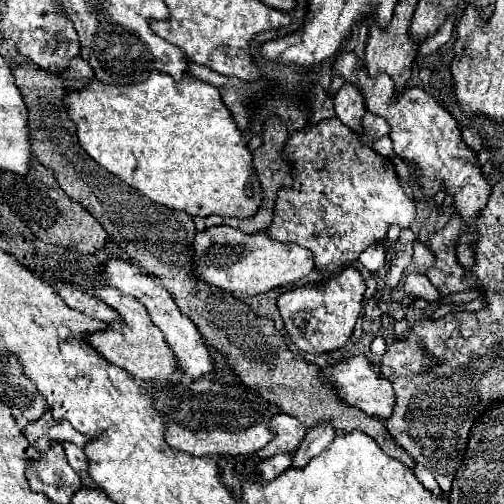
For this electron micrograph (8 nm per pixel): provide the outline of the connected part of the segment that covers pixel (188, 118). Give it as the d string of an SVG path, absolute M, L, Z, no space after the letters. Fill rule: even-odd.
M152 72L150 78L142 84L132 84L132 86L104 86L100 84L98 80L92 80L86 90L80 90L80 92L66 92L66 98L64 98L66 106L68 106L68 114L70 118L74 120L74 124L78 126L78 140L80 140L80 146L100 164L104 166L108 172L116 174L120 180L124 180L126 184L130 184L132 188L136 188L138 192L142 192L144 196L148 196L152 202L158 202L158 204L164 204L172 210L182 210L182 212L188 212L190 216L200 216L200 218L206 218L206 216L234 216L234 218L250 218L252 214L256 214L256 210L260 208L262 204L262 188L260 188L260 182L256 178L256 172L252 170L252 152L248 150L246 142L242 140L242 132L238 130L230 110L224 106L222 98L220 98L220 92L208 84L208 82L202 82L198 78L184 78L182 82L174 82L168 74L160 74L160 72Z

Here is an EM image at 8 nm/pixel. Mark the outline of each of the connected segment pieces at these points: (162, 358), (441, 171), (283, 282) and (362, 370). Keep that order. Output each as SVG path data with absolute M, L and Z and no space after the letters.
M92 284L92 290L94 290L94 296L98 300L102 300L106 306L116 310L122 318L122 320L108 322L108 326L100 332L84 334L84 340L88 344L92 344L92 348L96 352L100 352L102 358L106 358L110 364L116 364L118 368L122 368L122 370L126 370L126 372L130 372L130 374L134 374L142 380L168 382L170 376L180 372L172 350L166 346L166 340L160 334L160 330L152 324L144 304L140 304L132 296L126 296L126 294L118 292L116 288L106 288L106 286L100 286L100 284Z
M344 52L336 58L332 66L332 78L336 82L330 84L330 94L334 96L344 80L348 84L354 84L360 88L368 112L386 118L390 124L390 138L394 144L394 154L402 158L404 162L410 162L418 170L418 180L422 186L422 192L426 198L436 196L438 188L446 190L446 194L452 196L454 210L462 216L464 228L462 236L458 238L458 262L464 270L470 270L474 266L474 244L478 240L476 236L476 218L480 216L480 210L486 206L490 196L490 184L488 178L482 174L482 168L478 166L476 152L470 150L470 146L464 144L456 120L422 88L404 88L400 94L394 92L394 82L388 74L378 74L378 78L368 76L364 64L358 60L354 52Z
M214 226L196 234L194 240L196 278L228 292L242 292L256 296L280 286L288 286L314 270L314 256L310 250L294 242L272 240L266 232L244 234L230 226Z
M354 356L348 360L342 360L334 366L322 368L322 378L334 388L338 390L338 398L360 408L362 412L376 416L376 418L388 418L392 414L392 406L394 406L394 394L392 394L392 384L388 380L384 380L380 374L374 372L372 364L368 362L366 356Z

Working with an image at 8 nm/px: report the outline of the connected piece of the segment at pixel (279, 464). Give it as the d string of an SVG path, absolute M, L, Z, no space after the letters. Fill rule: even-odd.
M278 454L278 456L272 456L272 458L268 458L268 460L262 460L262 462L256 466L256 474L258 474L262 480L270 480L270 478L280 476L286 468L290 468L290 464L292 464L292 456Z

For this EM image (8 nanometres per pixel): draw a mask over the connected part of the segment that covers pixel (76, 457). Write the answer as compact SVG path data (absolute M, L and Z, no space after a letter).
M66 442L66 444L64 444L64 452L66 452L68 464L70 464L76 472L88 470L88 458L86 457L83 448L79 448L75 444Z

